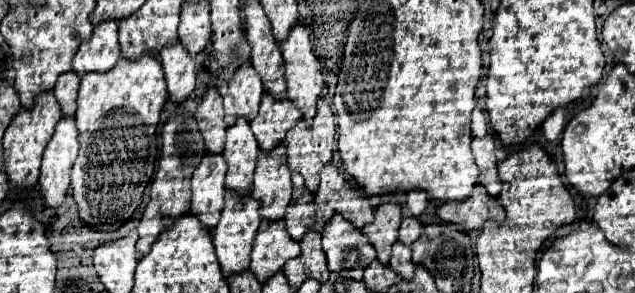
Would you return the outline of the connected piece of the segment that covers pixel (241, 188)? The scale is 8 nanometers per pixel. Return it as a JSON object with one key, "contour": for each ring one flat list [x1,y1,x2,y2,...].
{"contour":[[238,119,234,127,228,129,226,137,224,149,224,159,228,163,228,173,224,181,226,189,238,195,250,195,258,151,260,149,254,139,254,133,250,131,250,123,246,119]]}

